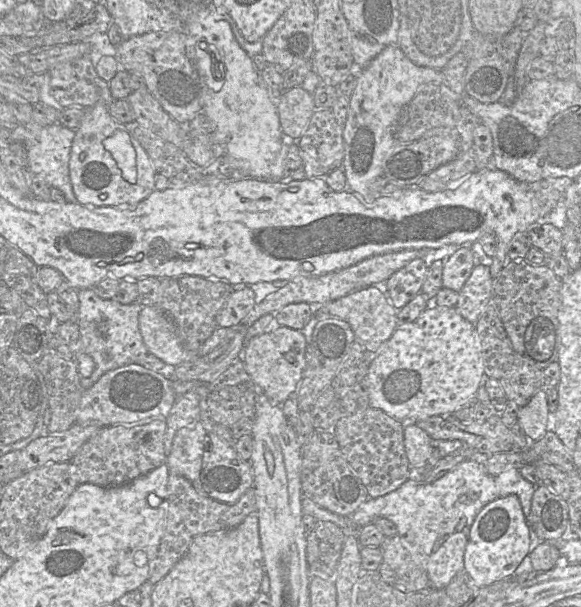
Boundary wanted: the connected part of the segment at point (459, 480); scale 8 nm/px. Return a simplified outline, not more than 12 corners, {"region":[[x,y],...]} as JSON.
{"region":[[466,460],[432,483],[408,479],[350,516],[305,495],[303,514],[357,538],[391,520],[430,586],[464,571],[483,507],[536,485]]}

